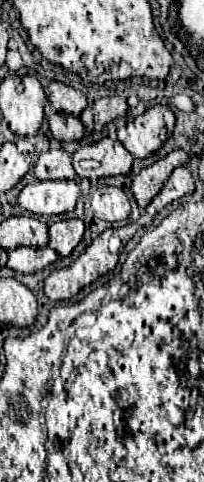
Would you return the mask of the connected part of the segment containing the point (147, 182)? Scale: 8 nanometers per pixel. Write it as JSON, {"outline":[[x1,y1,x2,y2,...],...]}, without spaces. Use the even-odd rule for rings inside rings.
{"outline":[[176,149,172,153,168,153,164,159,156,161,154,165,142,169,134,181,132,181,132,191,134,191,134,197,136,197,136,203,140,209,144,209,158,193,160,189,164,187,168,175,176,169,176,167,182,167,188,163,188,153,184,149]]}

